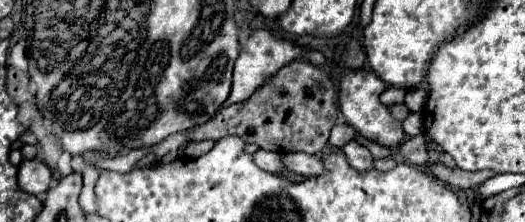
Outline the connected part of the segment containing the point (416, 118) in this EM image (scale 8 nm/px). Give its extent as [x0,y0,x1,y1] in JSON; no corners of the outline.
[402,113,424,137]

